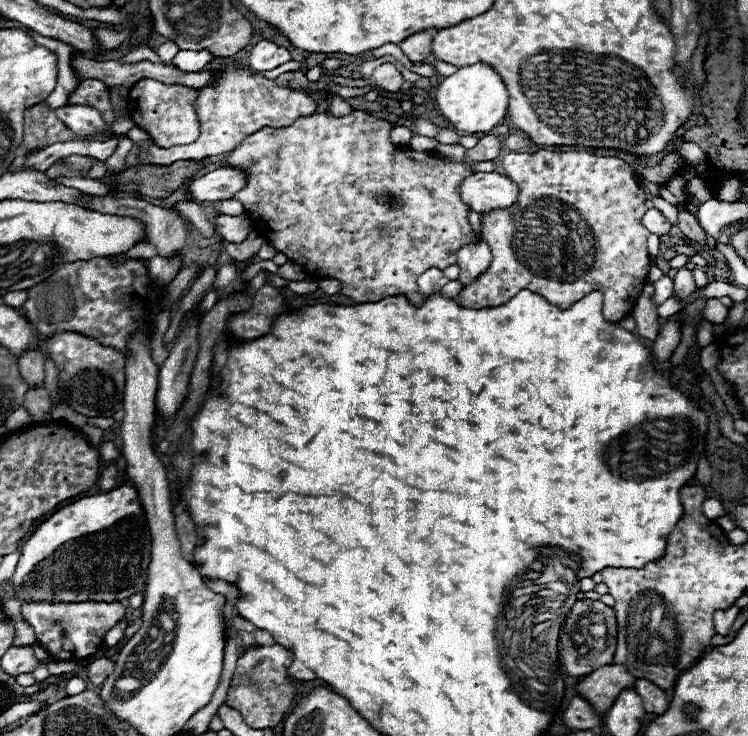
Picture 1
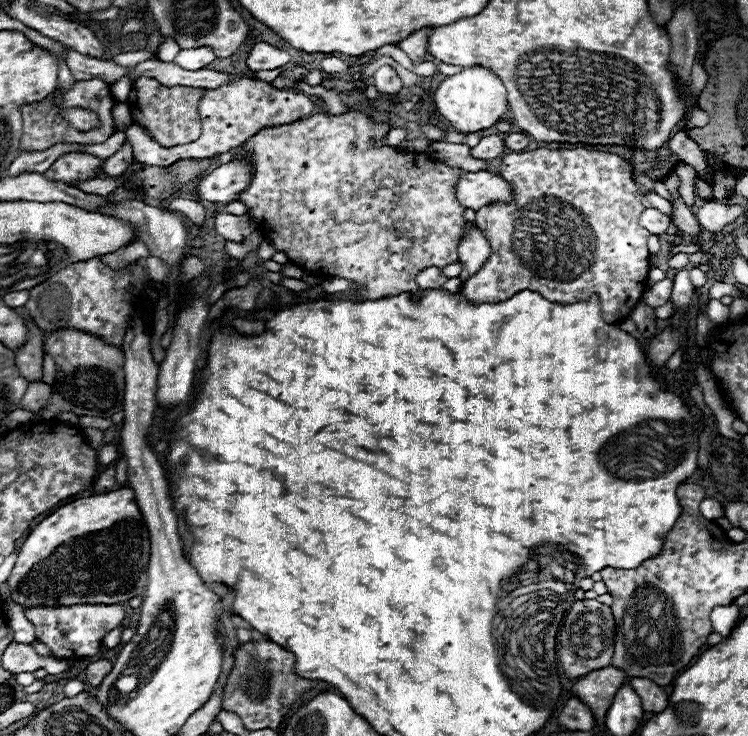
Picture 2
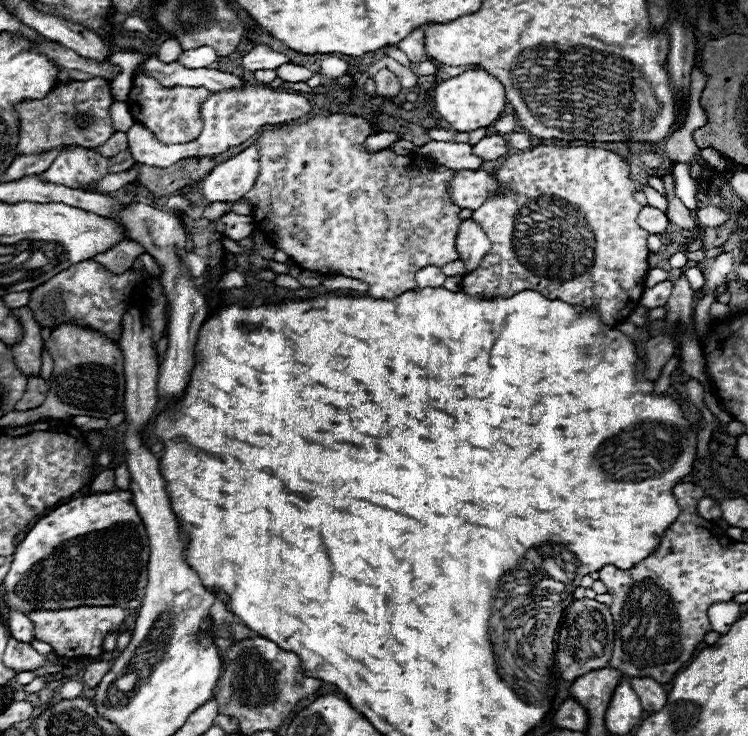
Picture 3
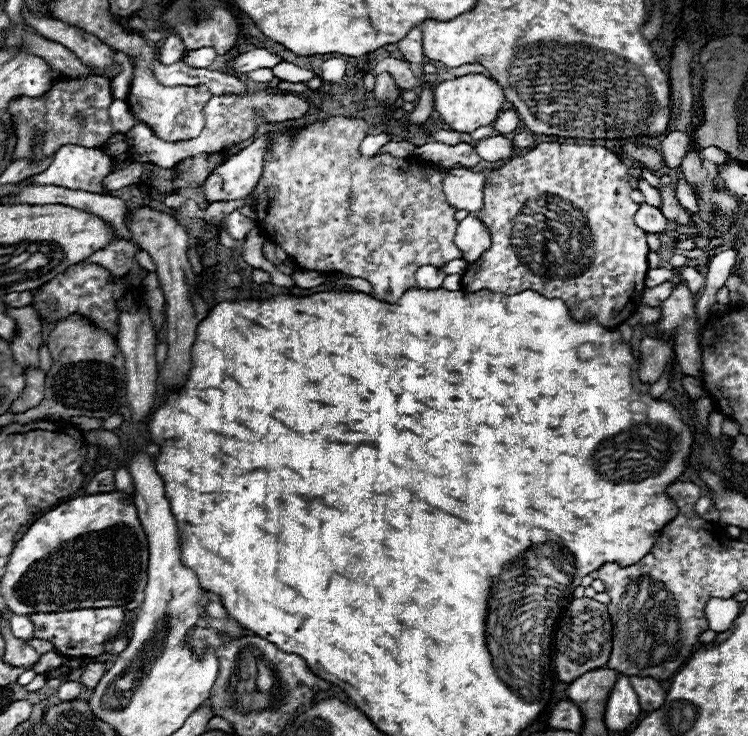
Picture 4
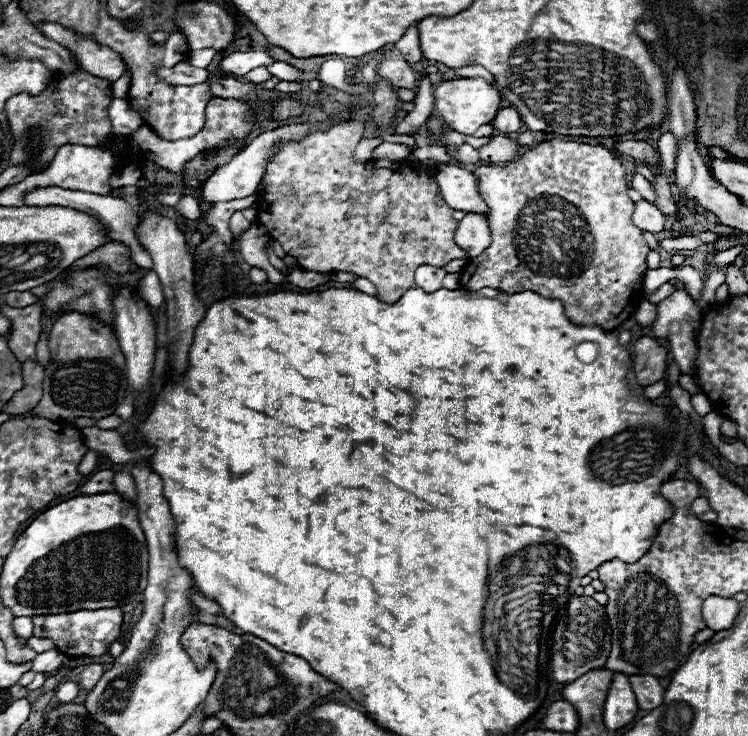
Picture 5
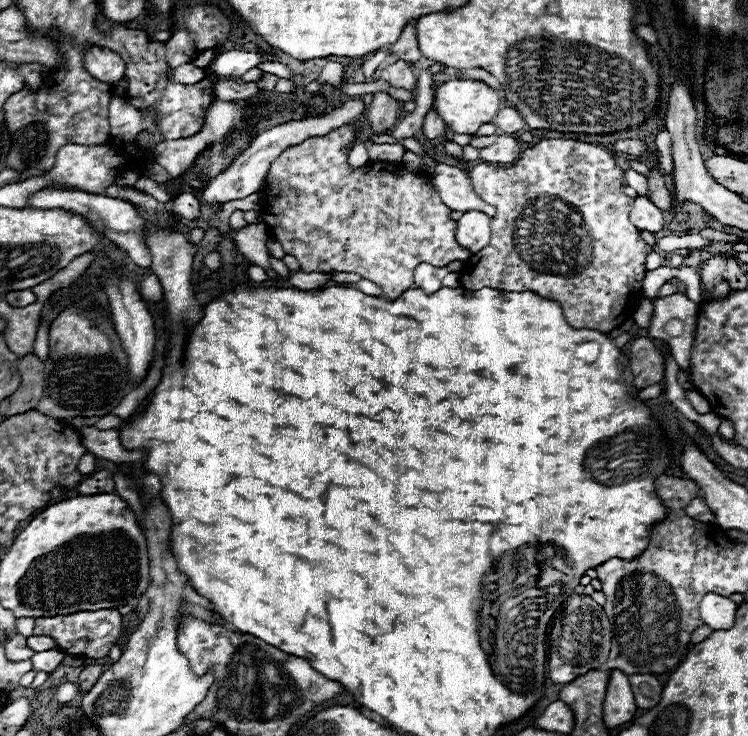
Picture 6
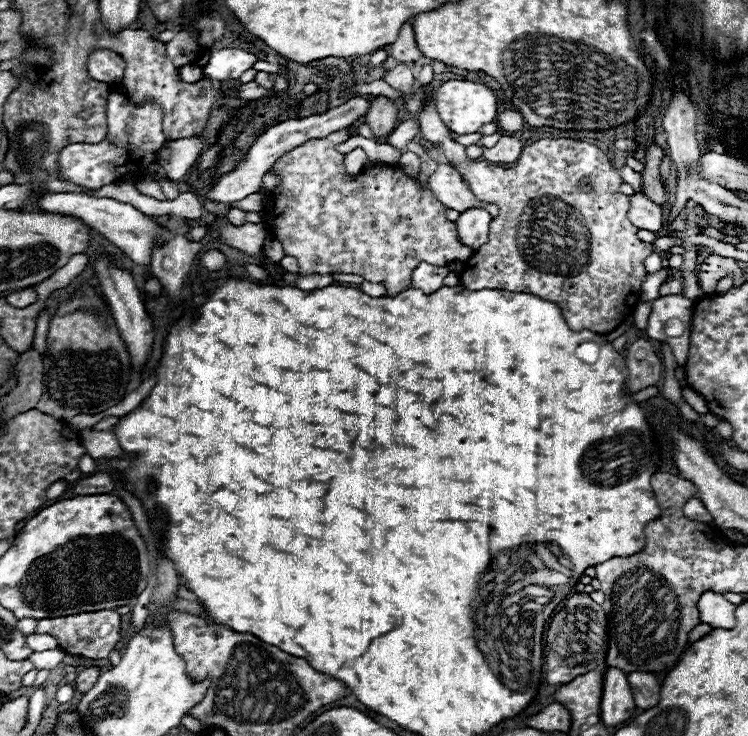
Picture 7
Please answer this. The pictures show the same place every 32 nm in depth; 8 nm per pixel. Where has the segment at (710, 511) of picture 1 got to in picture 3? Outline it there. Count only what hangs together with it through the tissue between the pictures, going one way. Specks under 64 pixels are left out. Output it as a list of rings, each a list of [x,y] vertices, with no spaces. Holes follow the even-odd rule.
[[[704,496],[700,502],[698,502],[698,514],[704,518],[704,520],[720,520],[720,508],[716,506],[716,502],[708,496]]]

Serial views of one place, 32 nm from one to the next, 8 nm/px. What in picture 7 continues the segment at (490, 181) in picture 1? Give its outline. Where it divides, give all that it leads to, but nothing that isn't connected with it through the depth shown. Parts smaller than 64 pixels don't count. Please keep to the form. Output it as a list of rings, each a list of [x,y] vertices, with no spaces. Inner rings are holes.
[[[438,164],[436,172],[428,180],[428,188],[444,206],[448,206],[452,210],[464,212],[466,208],[483,207],[493,217],[499,214],[496,205],[480,202],[472,194],[472,190],[466,186],[466,182],[462,182],[460,174],[454,168],[450,168],[448,164]]]

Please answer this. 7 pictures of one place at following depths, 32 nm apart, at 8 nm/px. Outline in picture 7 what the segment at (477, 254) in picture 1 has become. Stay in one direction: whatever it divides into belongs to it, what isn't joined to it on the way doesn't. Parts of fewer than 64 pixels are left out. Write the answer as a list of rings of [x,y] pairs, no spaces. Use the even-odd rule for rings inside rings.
[[[468,208],[460,212],[456,226],[458,226],[458,236],[464,244],[472,246],[478,250],[486,240],[488,240],[488,230],[490,230],[492,216],[488,214],[486,208]]]

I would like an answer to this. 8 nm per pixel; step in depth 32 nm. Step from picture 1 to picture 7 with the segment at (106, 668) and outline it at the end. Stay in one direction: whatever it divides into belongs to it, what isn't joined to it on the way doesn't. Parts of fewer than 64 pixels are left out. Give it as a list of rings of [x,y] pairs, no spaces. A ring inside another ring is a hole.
[[[96,666],[86,668],[84,672],[78,674],[78,678],[76,678],[76,682],[74,682],[74,688],[84,694],[84,692],[88,692],[88,690],[96,684],[98,676],[100,676],[100,668],[96,668]]]

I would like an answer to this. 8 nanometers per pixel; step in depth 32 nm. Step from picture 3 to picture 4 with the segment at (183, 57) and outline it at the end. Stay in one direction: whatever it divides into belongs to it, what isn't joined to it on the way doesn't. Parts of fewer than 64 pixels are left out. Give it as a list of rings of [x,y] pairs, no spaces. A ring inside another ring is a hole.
[[[198,48],[198,50],[188,50],[188,54],[184,56],[184,64],[192,68],[208,68],[214,58],[216,58],[214,48]]]

